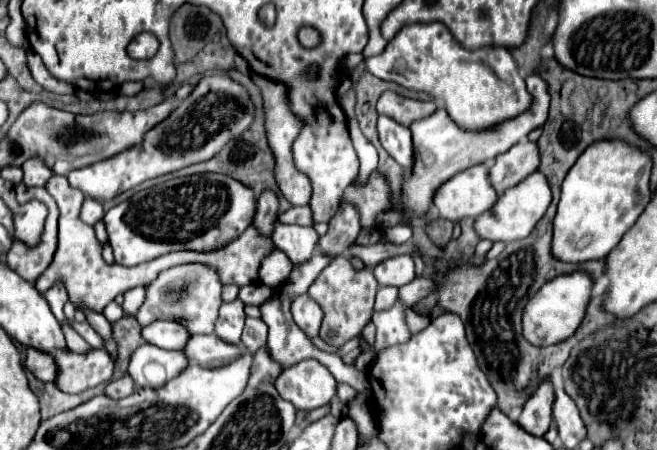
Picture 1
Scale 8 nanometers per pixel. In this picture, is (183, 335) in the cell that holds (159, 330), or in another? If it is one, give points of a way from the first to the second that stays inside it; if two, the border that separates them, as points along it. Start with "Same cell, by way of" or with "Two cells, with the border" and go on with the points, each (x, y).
Same cell, by way of (168, 339)

